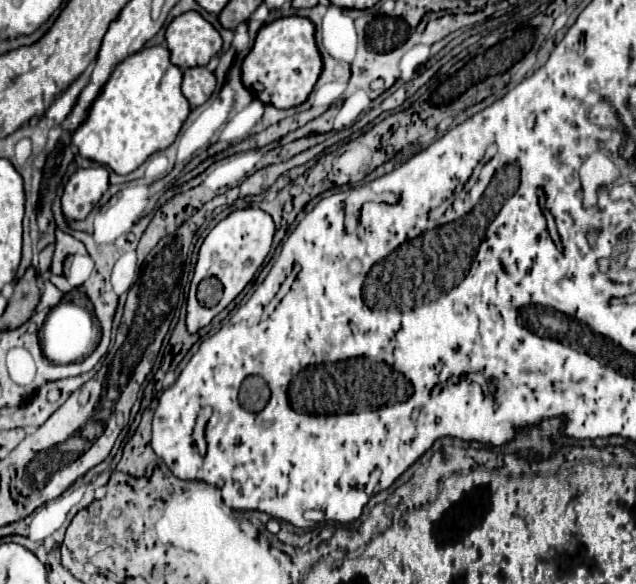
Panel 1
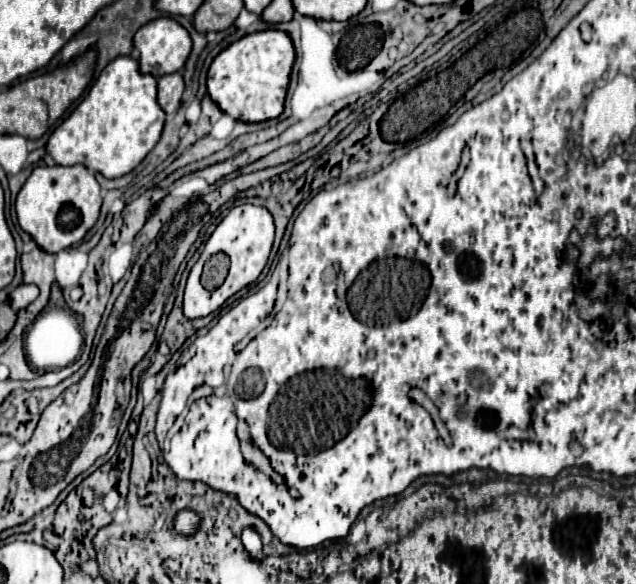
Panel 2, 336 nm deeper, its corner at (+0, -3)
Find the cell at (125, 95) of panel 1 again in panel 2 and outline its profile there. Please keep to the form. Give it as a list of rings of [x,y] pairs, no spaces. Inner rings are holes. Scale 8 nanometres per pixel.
[[[130,55],[116,57],[92,83],[88,95],[54,129],[46,151],[58,165],[72,167],[82,163],[88,171],[102,173],[108,179],[124,177],[136,169],[160,141],[166,113],[156,97],[156,77],[142,73],[138,59]]]

